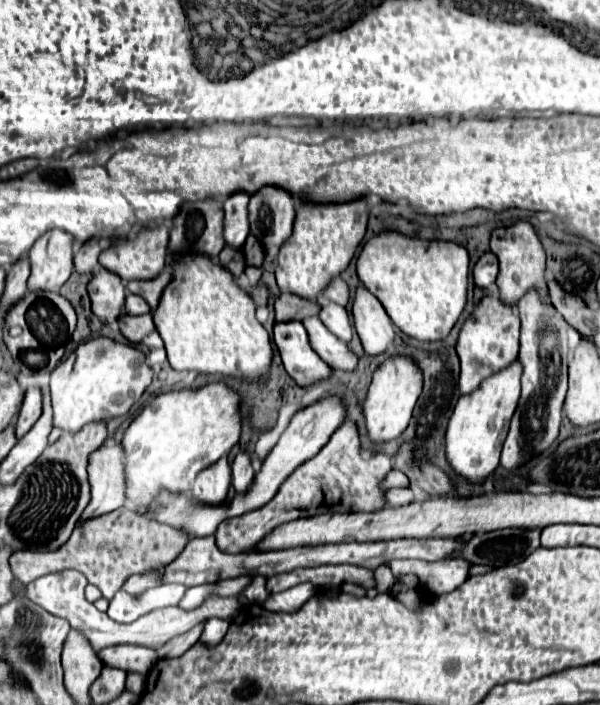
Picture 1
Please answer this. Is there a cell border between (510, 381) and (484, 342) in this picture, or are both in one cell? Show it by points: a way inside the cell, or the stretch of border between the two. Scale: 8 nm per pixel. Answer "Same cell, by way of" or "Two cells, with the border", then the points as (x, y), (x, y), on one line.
Two cells, with the border (471, 394), (482, 385), (482, 382), (486, 381), (486, 378), (493, 377), (500, 370), (505, 370), (518, 359)

